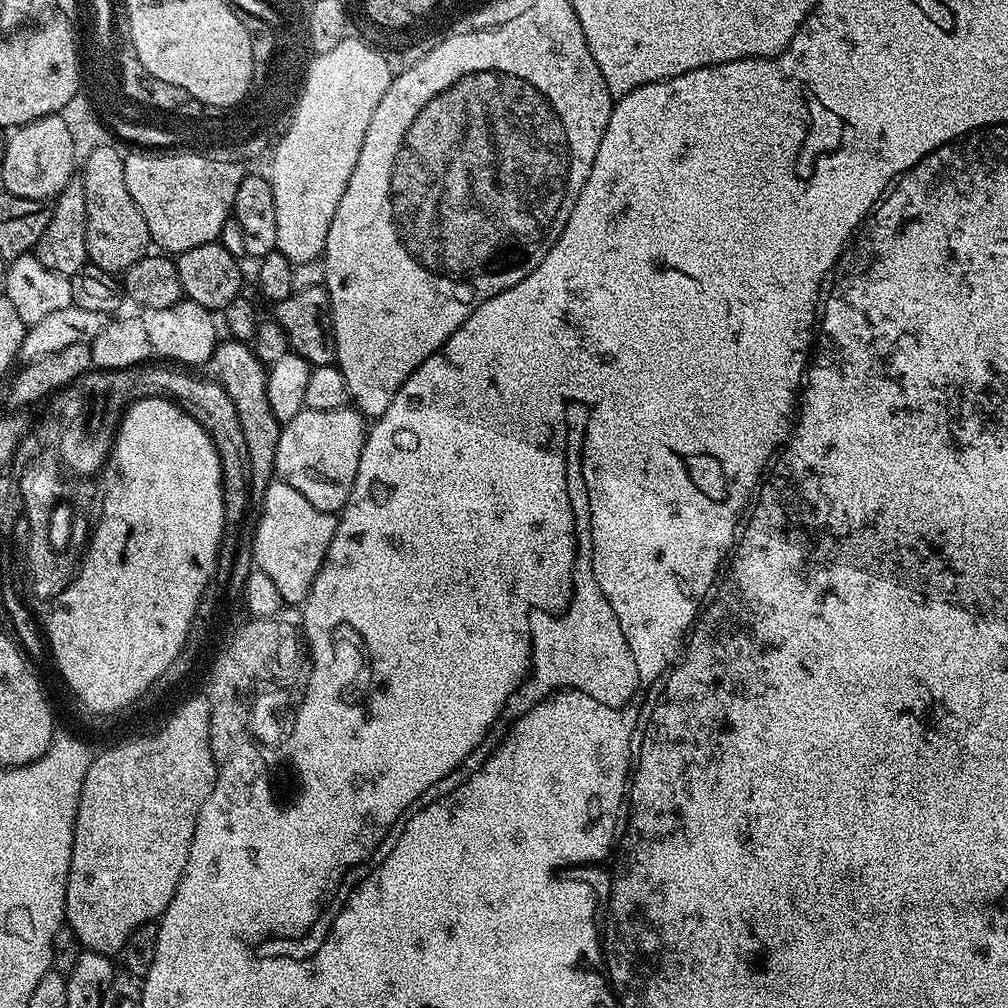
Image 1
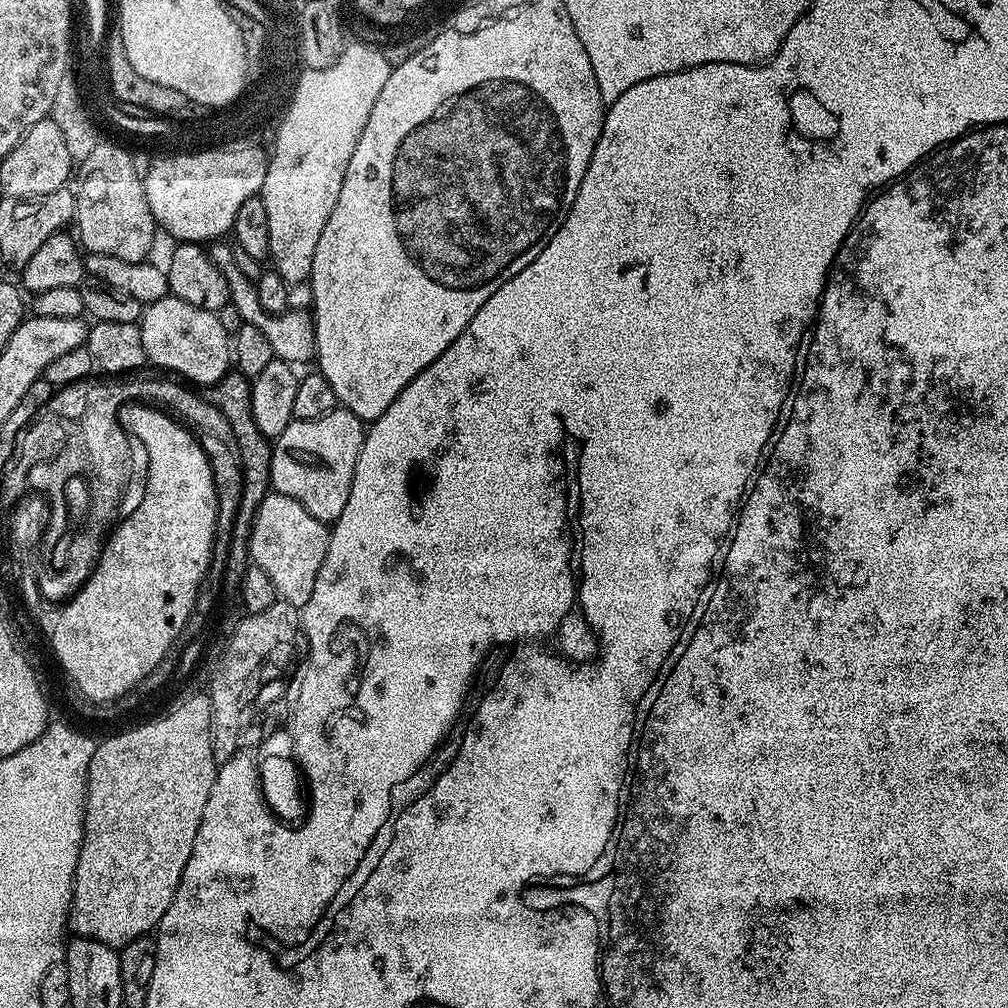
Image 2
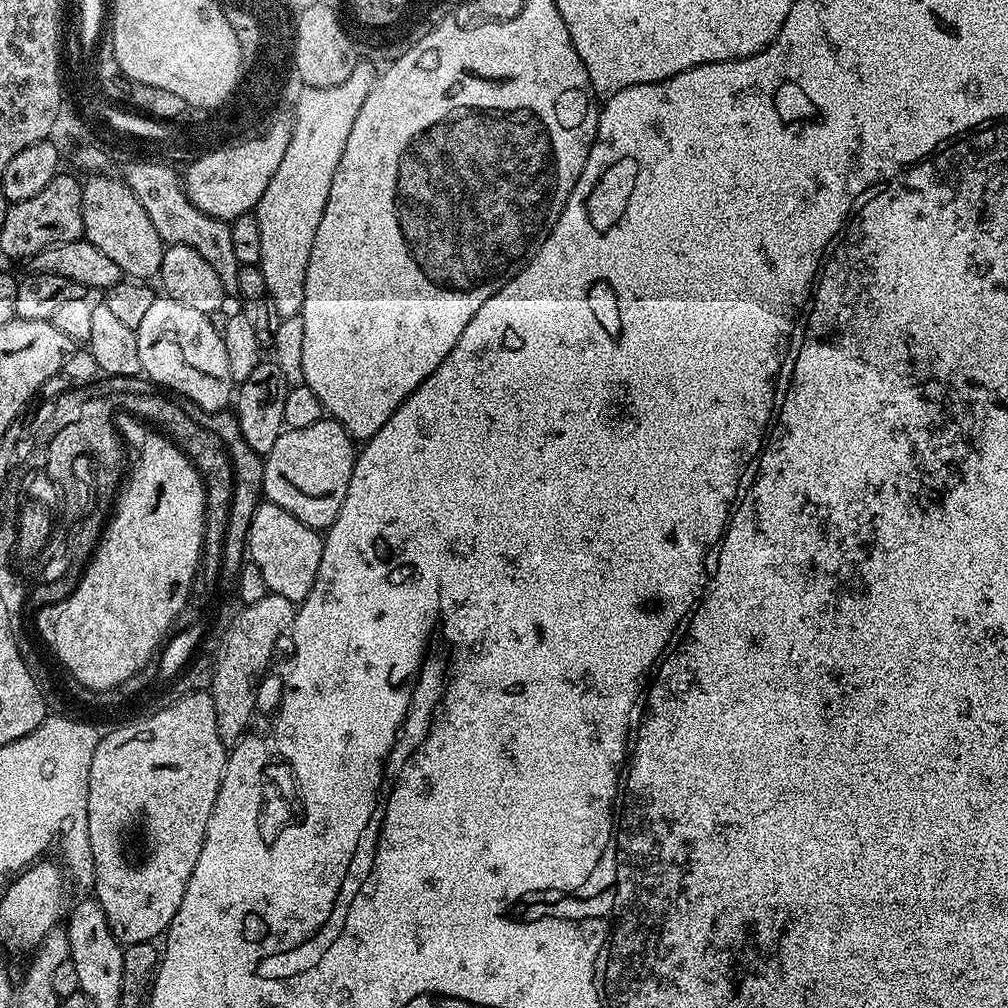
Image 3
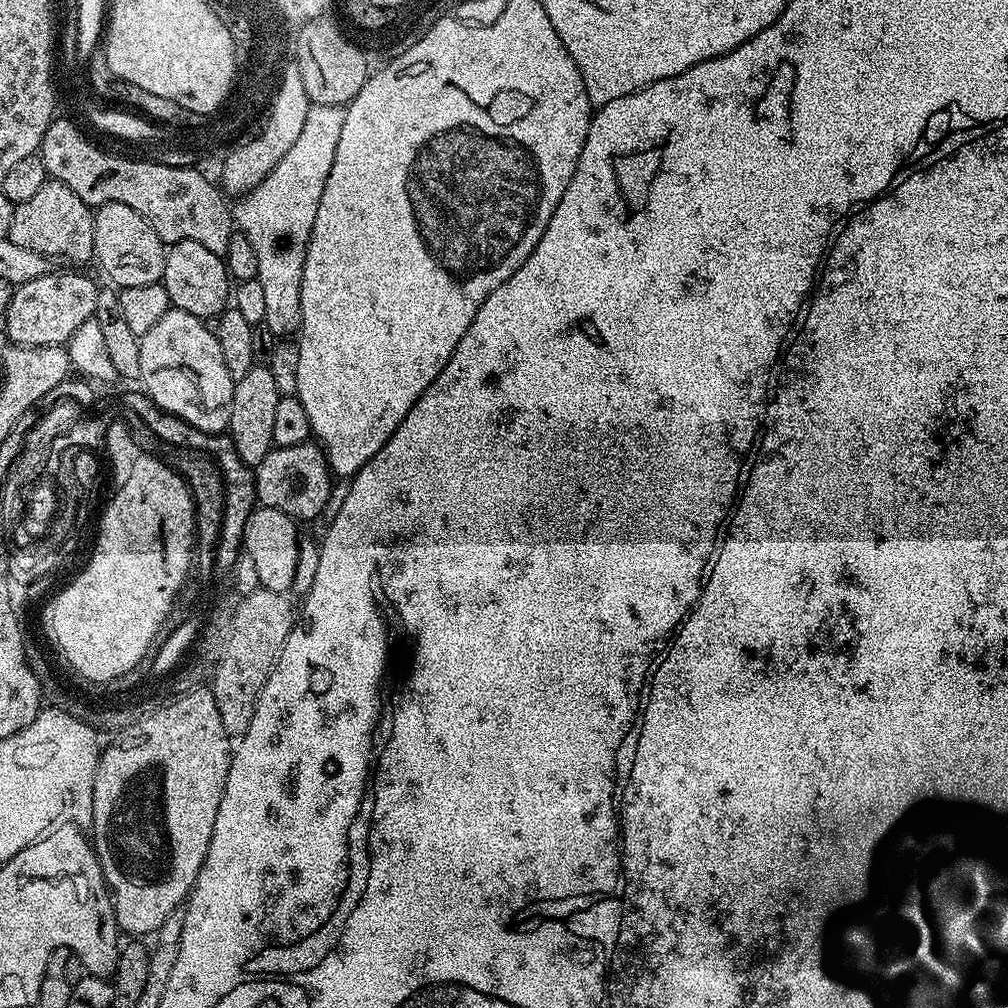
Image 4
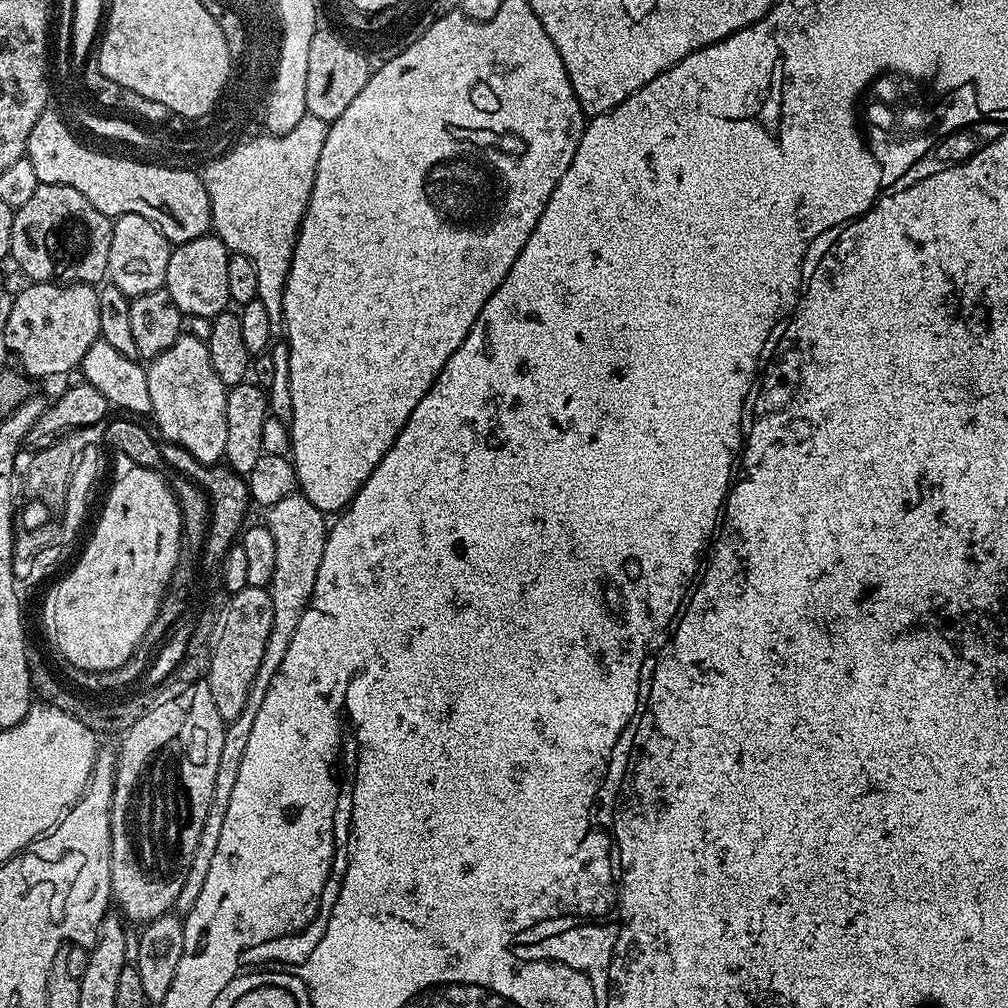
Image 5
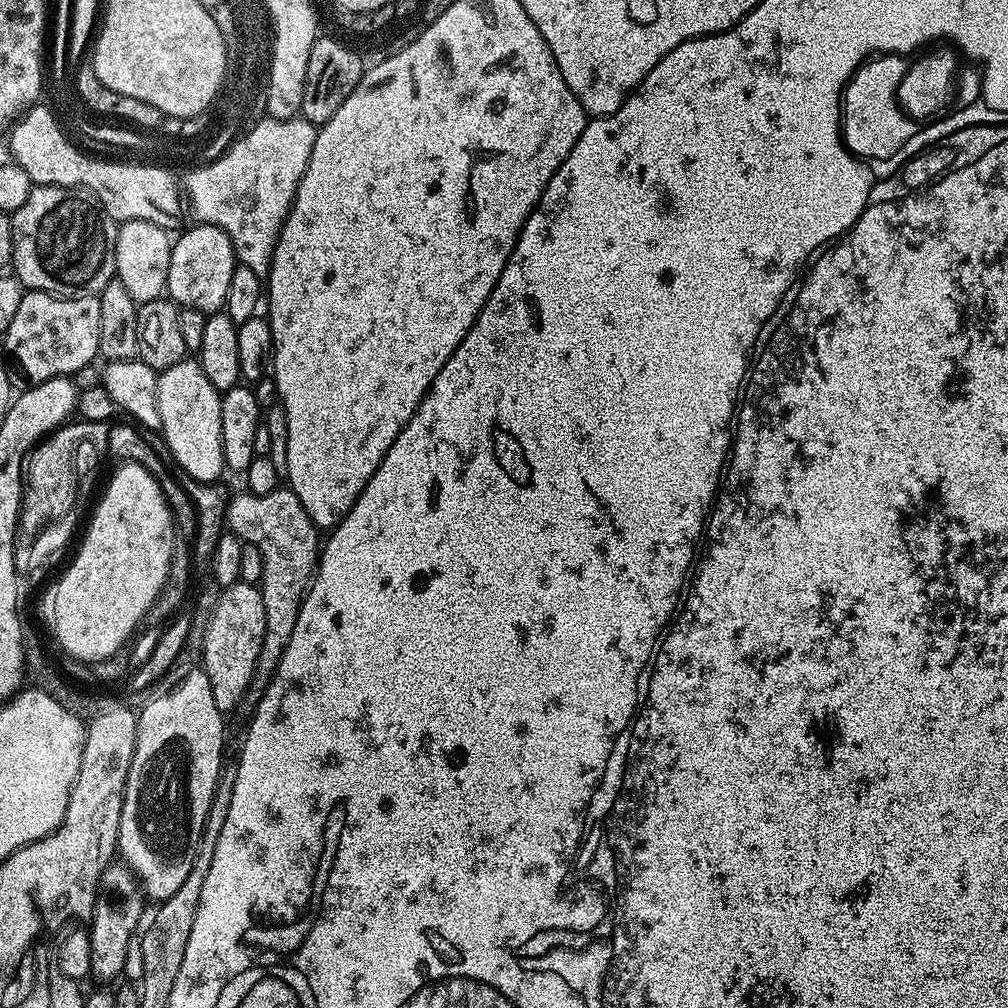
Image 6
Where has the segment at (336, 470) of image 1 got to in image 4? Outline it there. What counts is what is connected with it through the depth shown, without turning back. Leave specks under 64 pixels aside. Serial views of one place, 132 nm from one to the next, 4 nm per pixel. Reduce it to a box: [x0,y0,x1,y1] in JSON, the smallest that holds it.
[254,442,334,522]

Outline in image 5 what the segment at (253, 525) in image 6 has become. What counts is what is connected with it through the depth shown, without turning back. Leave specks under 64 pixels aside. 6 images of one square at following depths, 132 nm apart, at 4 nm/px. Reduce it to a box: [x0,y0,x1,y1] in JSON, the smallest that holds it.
[174,494,329,914]

